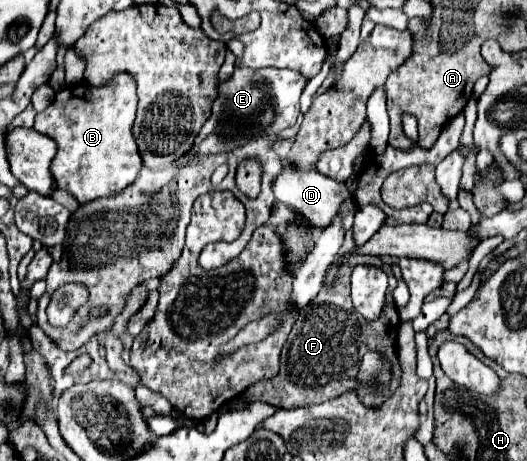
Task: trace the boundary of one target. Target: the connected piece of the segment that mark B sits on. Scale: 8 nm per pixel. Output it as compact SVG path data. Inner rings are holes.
M129 74L113 78L111 86L91 88L77 86L61 90L53 104L39 112L35 130L53 138L59 146L51 164L51 174L57 188L67 190L81 204L103 196L115 196L131 186L143 168L137 142L131 134L137 110L135 82Z

